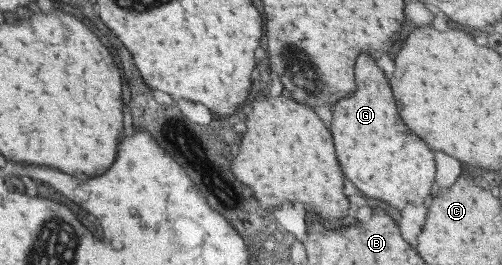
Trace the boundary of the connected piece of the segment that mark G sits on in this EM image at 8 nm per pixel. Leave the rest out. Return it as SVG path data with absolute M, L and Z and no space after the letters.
M360 55L356 61L356 83L358 91L338 101L332 109L332 137L344 177L366 197L384 201L398 211L408 203L421 205L432 195L430 189L434 187L436 171L434 153L404 127L386 77L368 55Z

